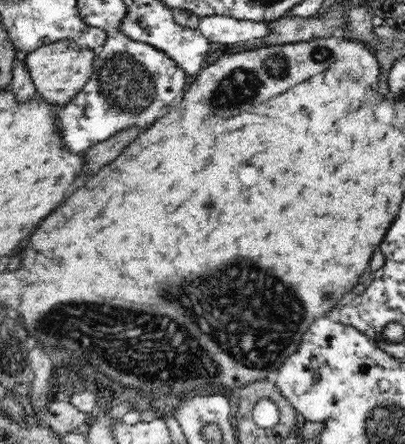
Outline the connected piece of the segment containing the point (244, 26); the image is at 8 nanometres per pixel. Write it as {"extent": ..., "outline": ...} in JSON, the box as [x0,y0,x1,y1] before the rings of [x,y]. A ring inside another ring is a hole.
{"extent":[198,16,270,45],"outline":[[[202,16],[198,28],[211,42],[224,45],[235,42],[254,44],[269,34],[270,22],[237,20],[231,16]]]}

